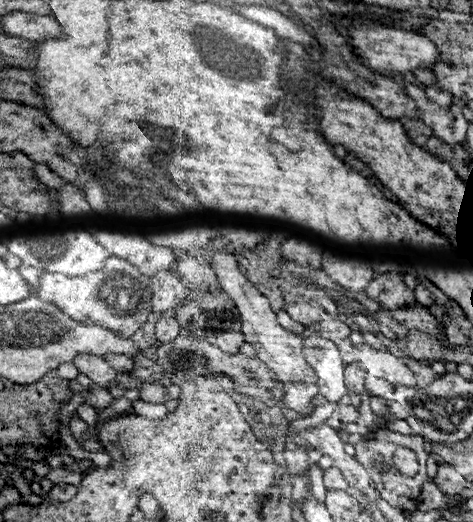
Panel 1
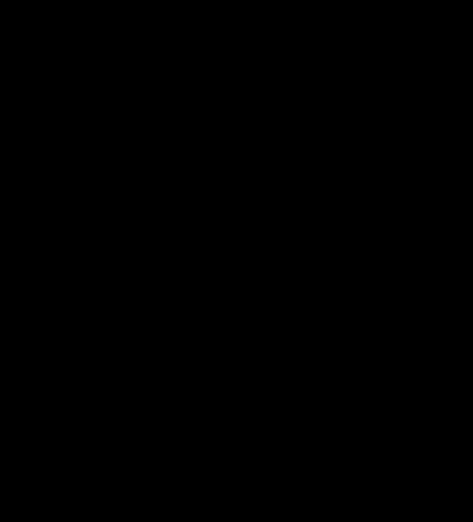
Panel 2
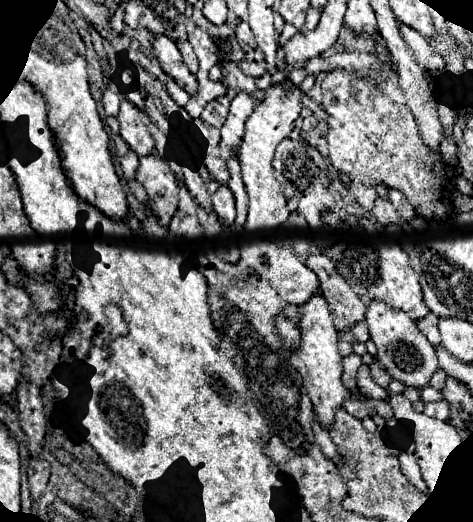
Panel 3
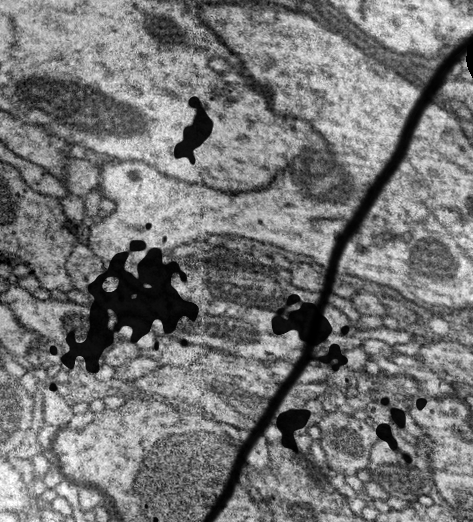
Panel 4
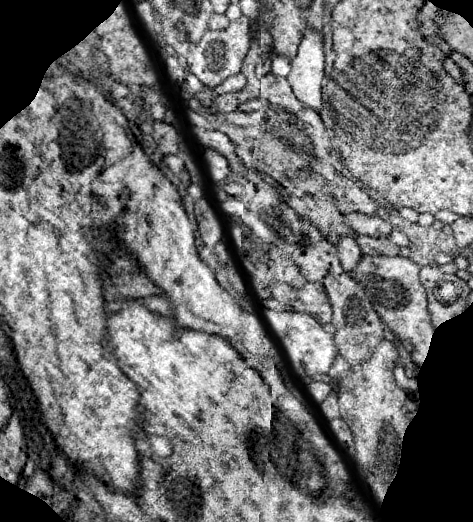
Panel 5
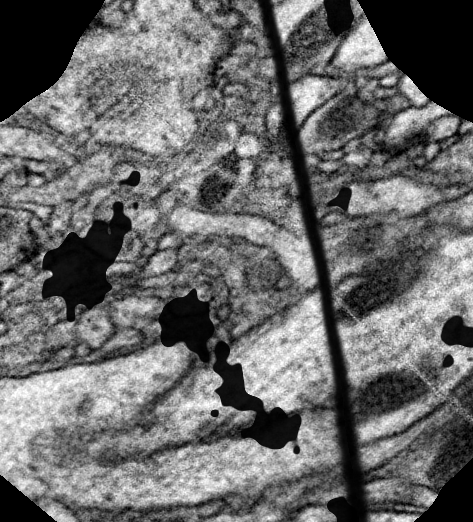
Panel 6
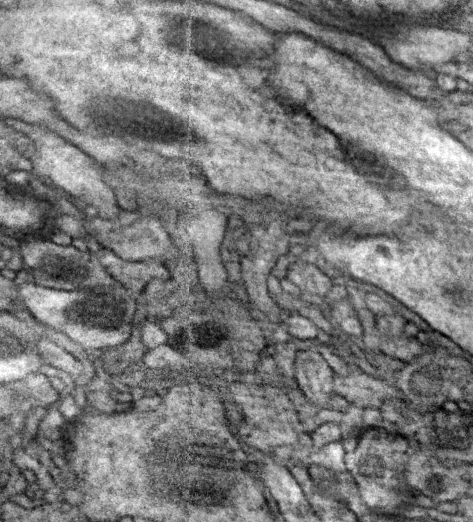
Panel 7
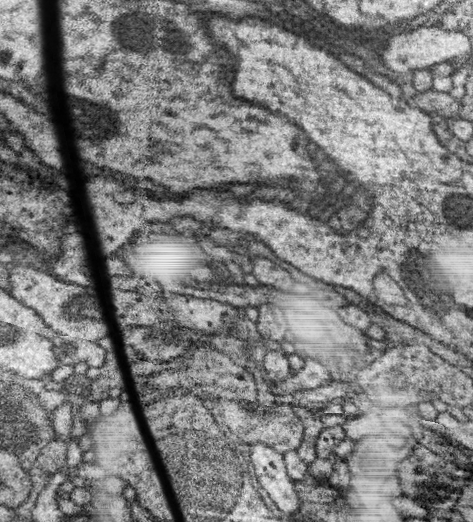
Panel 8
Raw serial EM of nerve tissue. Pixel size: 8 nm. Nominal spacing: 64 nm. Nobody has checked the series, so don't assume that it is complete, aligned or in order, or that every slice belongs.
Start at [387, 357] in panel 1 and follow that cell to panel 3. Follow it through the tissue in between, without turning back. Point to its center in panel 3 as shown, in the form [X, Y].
[170, 58]

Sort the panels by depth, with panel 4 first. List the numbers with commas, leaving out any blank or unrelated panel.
4, 5, 8, 7, 6, 1, 3

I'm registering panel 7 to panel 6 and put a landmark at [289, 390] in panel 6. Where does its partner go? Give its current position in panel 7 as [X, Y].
[314, 148]

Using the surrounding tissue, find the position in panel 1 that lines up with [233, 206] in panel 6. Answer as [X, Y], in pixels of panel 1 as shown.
[218, 297]

